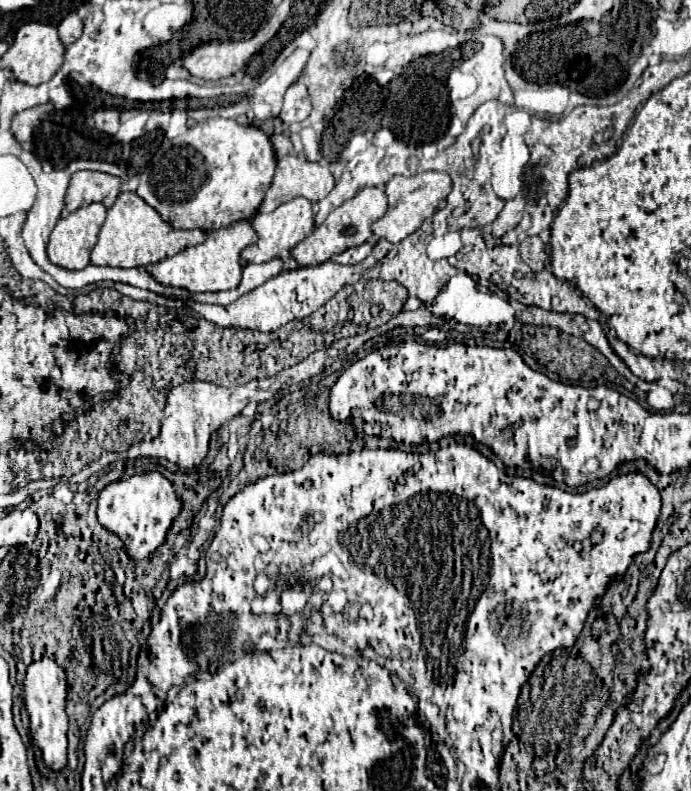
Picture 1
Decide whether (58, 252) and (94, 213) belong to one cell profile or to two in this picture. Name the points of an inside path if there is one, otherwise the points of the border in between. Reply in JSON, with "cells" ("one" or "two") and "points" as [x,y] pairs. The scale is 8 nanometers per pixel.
{"cells":"one","points":[[79,237]]}

